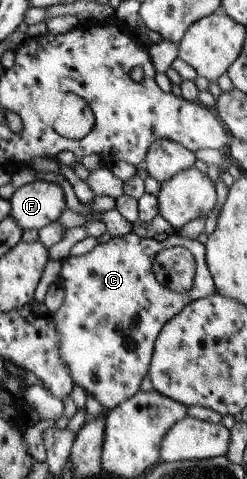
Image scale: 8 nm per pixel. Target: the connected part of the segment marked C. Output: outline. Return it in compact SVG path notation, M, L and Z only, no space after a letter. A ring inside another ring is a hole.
M130 231L124 236L115 236L107 242L98 243L83 255L66 257L61 262L58 277L63 290L60 308L52 313L53 327L59 340L60 358L66 363L73 385L81 386L86 396L95 398L103 409L110 410L139 391L140 380L147 370L154 350L154 342L163 326L174 318L190 301L210 296L215 292L214 283L205 263L205 246L197 239L189 239L172 232L162 241L138 237ZM182 246L191 252L195 260L195 275L190 290L177 293L160 286L151 271L154 255L162 249Z

